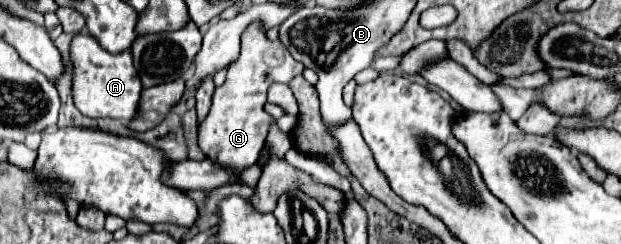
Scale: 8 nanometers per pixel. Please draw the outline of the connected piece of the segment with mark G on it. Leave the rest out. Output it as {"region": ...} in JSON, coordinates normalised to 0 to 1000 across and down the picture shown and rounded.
{"region":[[[404,98],[388,156],[388,221],[382,254],[366,279],[366,328],[346,365],[337,467],[320,516],[319,594],[330,648],[346,680],[369,689],[382,721],[388,721],[395,689],[414,672],[433,516],[446,500],[424,451],[430,369],[443,336],[462,344],[472,311],[485,303],[488,279],[491,270],[478,254],[449,164],[430,164],[420,107]]]}

